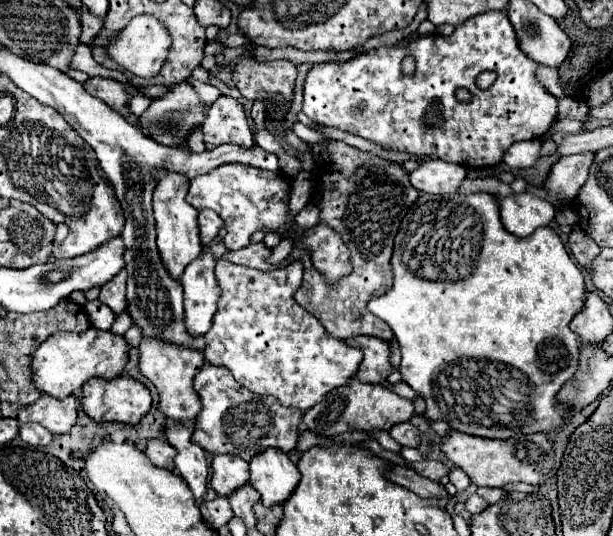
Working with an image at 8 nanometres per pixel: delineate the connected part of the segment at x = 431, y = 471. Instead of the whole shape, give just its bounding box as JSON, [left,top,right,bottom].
[412,460,450,482]

